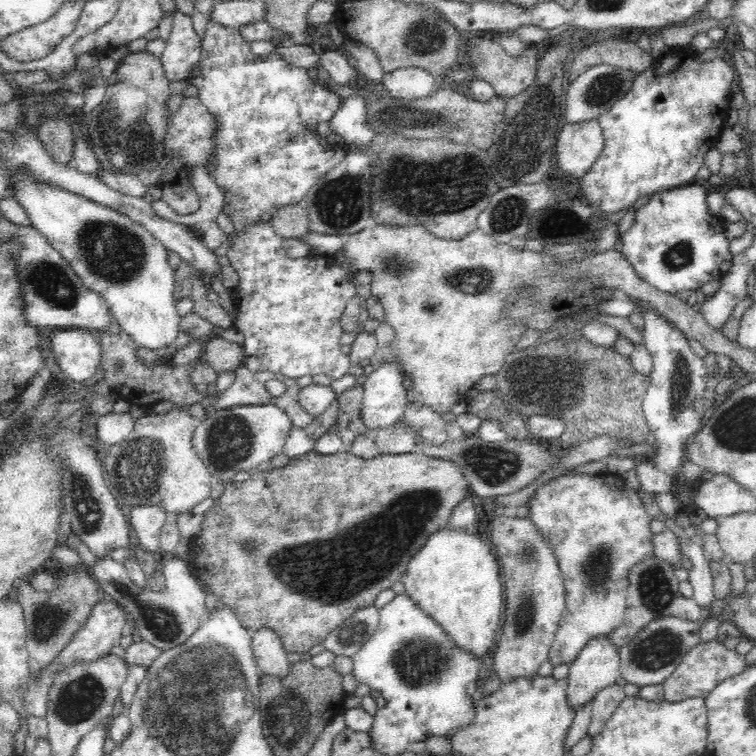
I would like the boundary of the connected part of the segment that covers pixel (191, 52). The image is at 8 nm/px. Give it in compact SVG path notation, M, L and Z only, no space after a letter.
M176 11L164 52L160 55L164 76L169 82L186 80L190 66L199 60L202 41L192 27L190 15Z

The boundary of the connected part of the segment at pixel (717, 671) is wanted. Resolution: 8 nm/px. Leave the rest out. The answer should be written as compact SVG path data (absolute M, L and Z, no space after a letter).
M700 641L682 657L674 672L661 684L665 699L670 702L682 702L682 699L694 698L695 696L701 696L705 699L723 679L746 670L748 666L750 664L746 661L745 654L739 654L735 650L726 648L723 642Z

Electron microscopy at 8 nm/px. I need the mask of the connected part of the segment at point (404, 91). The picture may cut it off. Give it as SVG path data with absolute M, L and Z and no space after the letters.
M396 67L383 74L384 90L391 98L426 98L438 85L435 77L424 67Z

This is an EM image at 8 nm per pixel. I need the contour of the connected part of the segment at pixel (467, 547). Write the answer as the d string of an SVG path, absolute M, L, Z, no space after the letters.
M437 530L410 559L402 580L405 593L432 617L455 648L478 660L496 640L502 620L502 579L490 543L471 530Z

